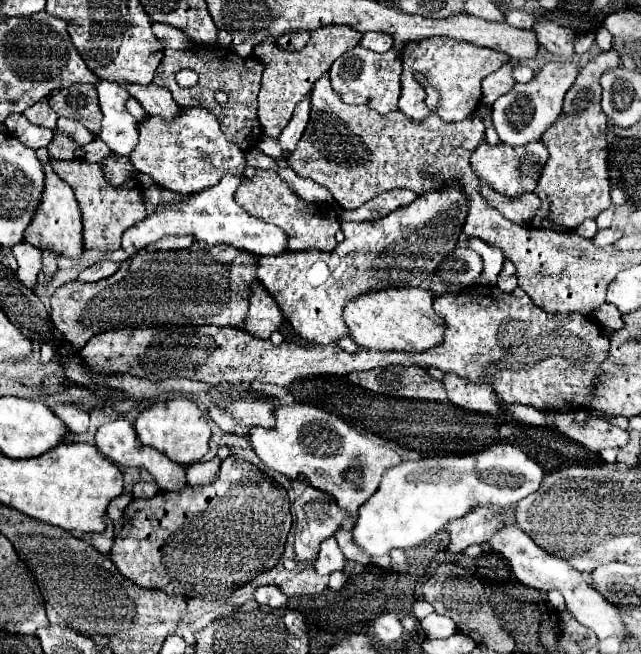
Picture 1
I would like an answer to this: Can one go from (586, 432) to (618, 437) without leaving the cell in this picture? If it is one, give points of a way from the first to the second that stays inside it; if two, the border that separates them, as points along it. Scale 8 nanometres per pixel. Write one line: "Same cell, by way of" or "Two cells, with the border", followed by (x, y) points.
Same cell, by way of (602, 436)

